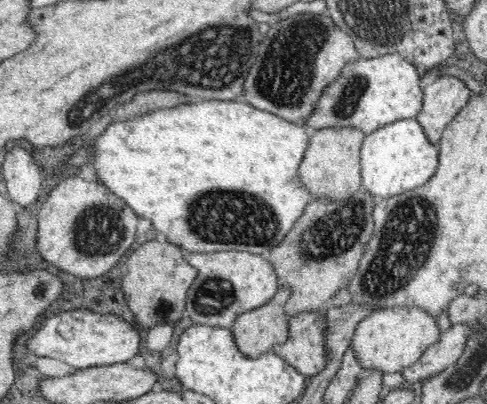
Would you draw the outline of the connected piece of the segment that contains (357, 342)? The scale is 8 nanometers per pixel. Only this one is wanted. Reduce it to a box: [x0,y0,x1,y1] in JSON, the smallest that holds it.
[351,307,441,373]

